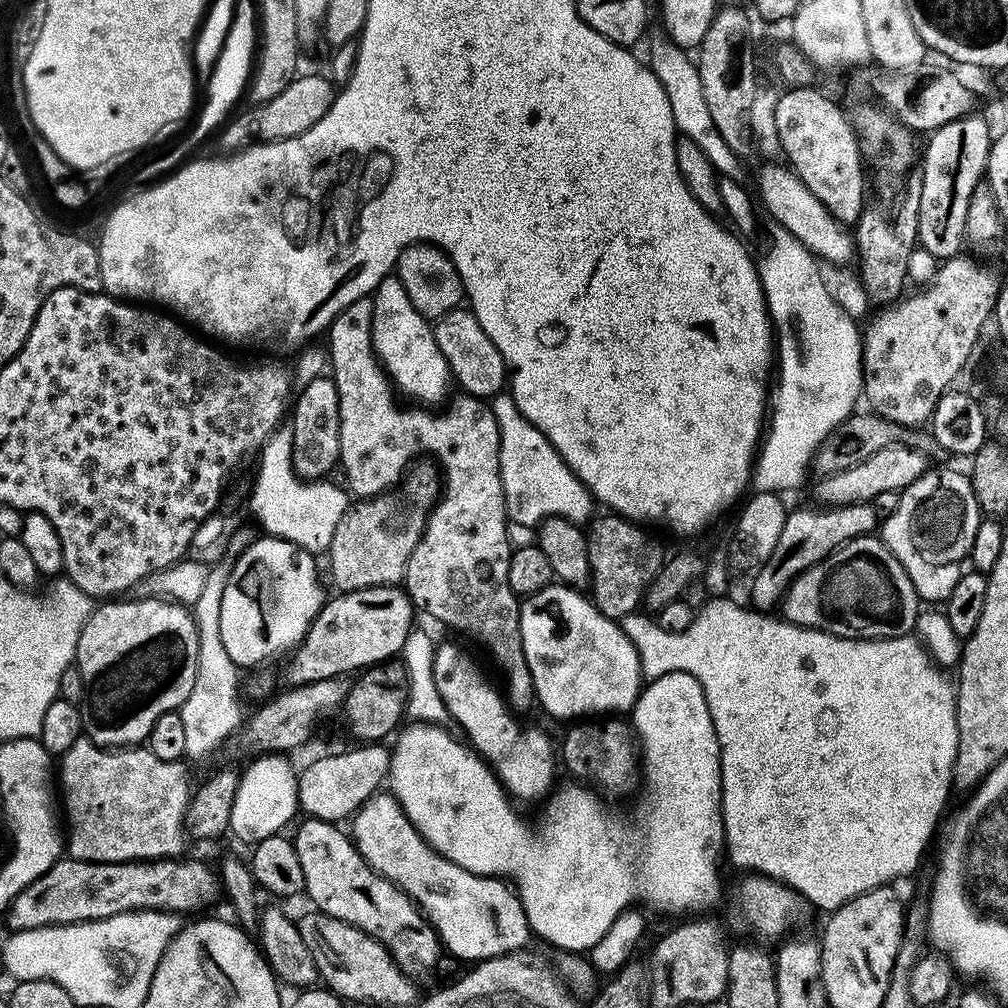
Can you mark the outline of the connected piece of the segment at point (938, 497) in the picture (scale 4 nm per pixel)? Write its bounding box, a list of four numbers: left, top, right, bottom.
[878,470,982,602]

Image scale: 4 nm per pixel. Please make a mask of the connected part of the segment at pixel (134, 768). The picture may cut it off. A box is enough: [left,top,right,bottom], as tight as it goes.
[58,738,194,864]

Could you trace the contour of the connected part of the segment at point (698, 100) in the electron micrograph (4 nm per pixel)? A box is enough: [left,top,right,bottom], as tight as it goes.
[648,35,739,178]

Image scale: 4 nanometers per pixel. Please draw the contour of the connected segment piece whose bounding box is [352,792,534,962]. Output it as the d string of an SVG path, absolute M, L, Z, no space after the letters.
M377 792L372 795L358 809L353 822L353 843L364 860L377 873L386 877L396 887L403 889L415 900L420 910L428 917L429 923L436 929L441 945L447 953L449 951L462 960L479 962L523 951L529 945L527 943L531 937L533 938L534 932L529 924L528 915L521 906L519 895L511 885L499 877L474 875L473 872L464 870L438 854L418 834L417 828L410 822L392 793Z

